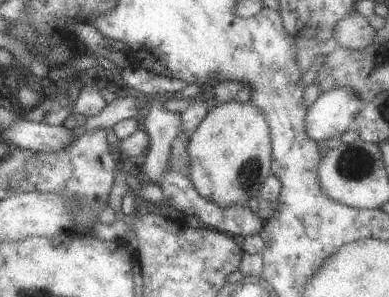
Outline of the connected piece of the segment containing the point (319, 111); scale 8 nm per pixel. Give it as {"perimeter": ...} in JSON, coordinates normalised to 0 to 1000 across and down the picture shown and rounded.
{"perimeter":[[[892,296],[825,310],[787,367],[781,451],[807,478],[866,461],[905,431],[905,404],[936,347]]]}

